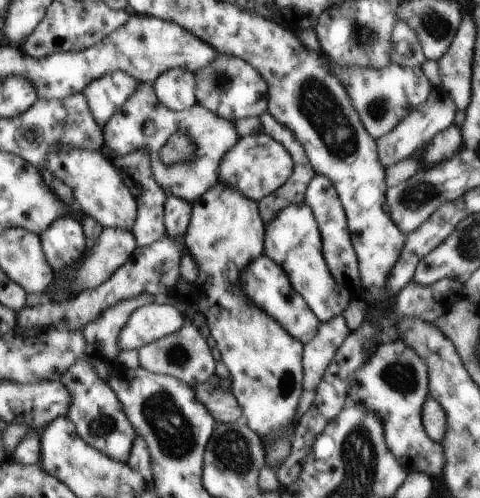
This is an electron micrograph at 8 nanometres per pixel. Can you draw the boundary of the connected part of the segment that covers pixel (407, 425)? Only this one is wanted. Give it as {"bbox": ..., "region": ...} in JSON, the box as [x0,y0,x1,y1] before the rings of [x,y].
{"bbox":[349,340,445,476],"region":[[[387,340],[370,354],[351,380],[349,402],[362,405],[381,418],[388,450],[407,474],[424,472],[428,476],[440,476],[445,456],[443,446],[432,440],[423,427],[421,410],[429,397],[429,377],[426,363],[417,352],[400,340]]]}

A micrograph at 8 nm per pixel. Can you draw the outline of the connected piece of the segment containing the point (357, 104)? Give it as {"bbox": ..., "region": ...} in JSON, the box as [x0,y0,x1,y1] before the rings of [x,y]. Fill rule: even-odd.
{"bbox":[324,56,434,139],"region":[[[324,56],[331,73],[346,87],[354,110],[372,138],[379,139],[392,132],[396,125],[417,106],[423,105],[434,85],[419,66],[405,67],[390,63],[382,68],[341,67]]]}

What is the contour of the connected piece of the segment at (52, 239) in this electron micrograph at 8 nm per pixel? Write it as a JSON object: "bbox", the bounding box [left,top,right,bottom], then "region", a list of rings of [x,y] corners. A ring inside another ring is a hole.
{"bbox":[42,217,87,272],"region":[[[72,217],[58,218],[42,233],[43,249],[54,272],[74,266],[87,248],[87,235],[82,223]]]}

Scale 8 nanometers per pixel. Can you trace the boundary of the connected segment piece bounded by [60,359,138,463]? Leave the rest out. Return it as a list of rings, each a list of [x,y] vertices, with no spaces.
[[[87,359],[78,361],[63,374],[61,380],[72,395],[70,412],[67,414],[75,422],[75,429],[80,438],[90,446],[96,447],[104,454],[123,463],[128,463],[136,429],[126,416],[123,404],[112,390],[112,387],[102,380],[92,368]]]

